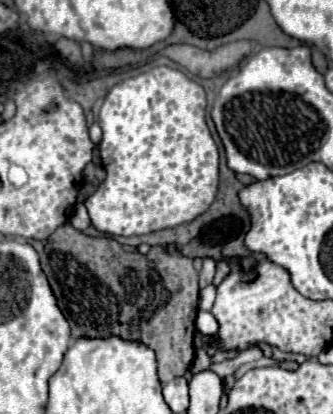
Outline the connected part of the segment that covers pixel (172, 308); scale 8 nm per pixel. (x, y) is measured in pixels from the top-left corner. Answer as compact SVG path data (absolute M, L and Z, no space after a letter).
M67 222L49 236L41 254L41 268L71 326L73 340L111 338L113 334L141 342L155 352L163 384L191 370L199 302L199 272L191 258L167 252L163 246L151 248L149 254L121 252L121 248L111 248L107 238L89 238Z

